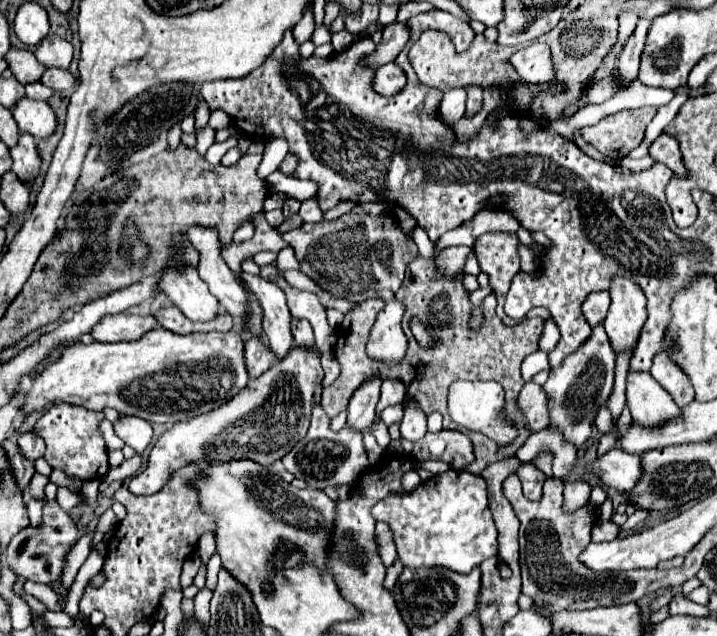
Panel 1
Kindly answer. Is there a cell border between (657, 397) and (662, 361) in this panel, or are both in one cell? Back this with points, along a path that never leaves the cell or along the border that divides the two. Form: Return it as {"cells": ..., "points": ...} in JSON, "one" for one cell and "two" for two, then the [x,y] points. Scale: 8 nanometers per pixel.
{"cells":"two","points":[[649,372],[653,380],[656,380],[657,384],[664,387],[681,408]]}

